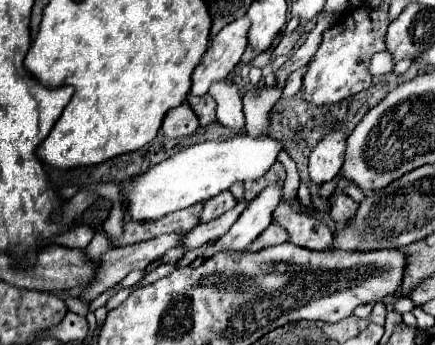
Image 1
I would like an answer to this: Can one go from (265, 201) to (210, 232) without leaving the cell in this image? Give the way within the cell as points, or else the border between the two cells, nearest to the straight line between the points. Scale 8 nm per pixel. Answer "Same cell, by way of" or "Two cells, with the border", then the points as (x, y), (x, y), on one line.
Two cells, with the border (213, 243), (223, 238), (224, 234), (230, 230), (234, 222), (240, 217), (240, 214), (243, 214), (247, 203)

